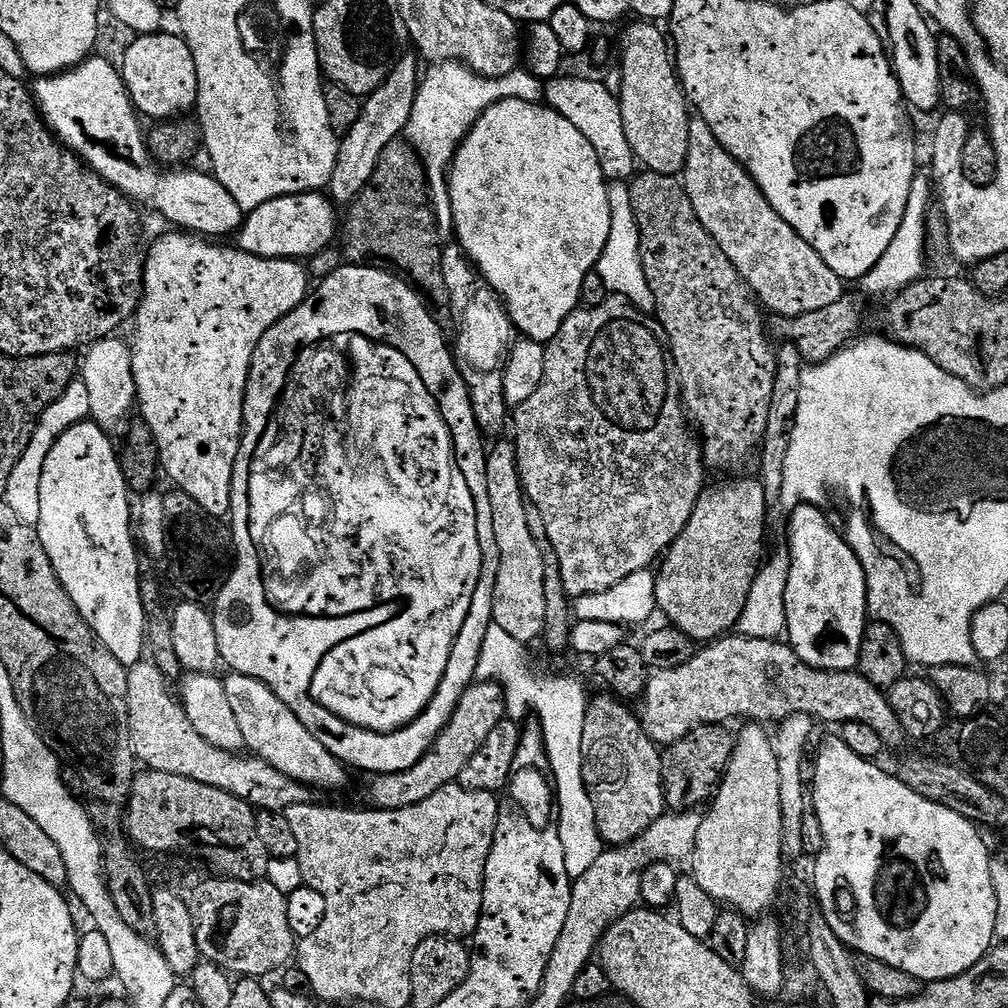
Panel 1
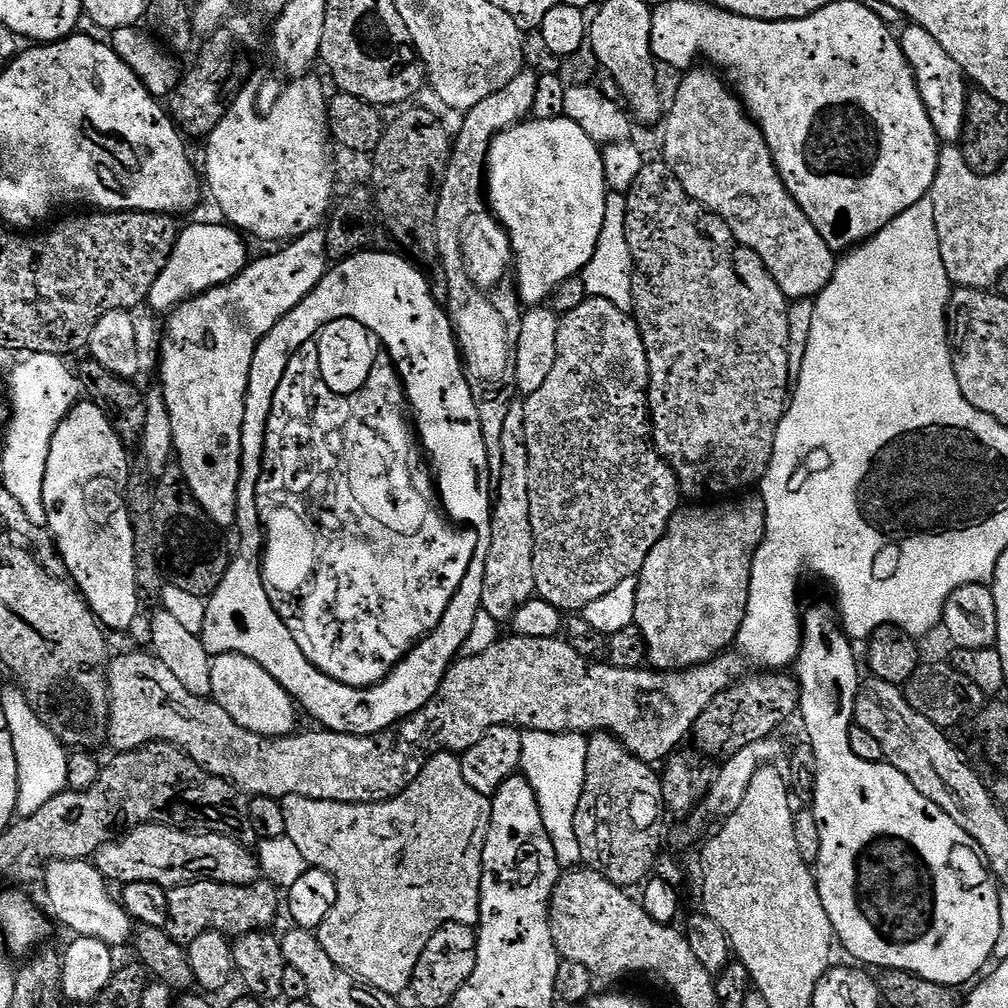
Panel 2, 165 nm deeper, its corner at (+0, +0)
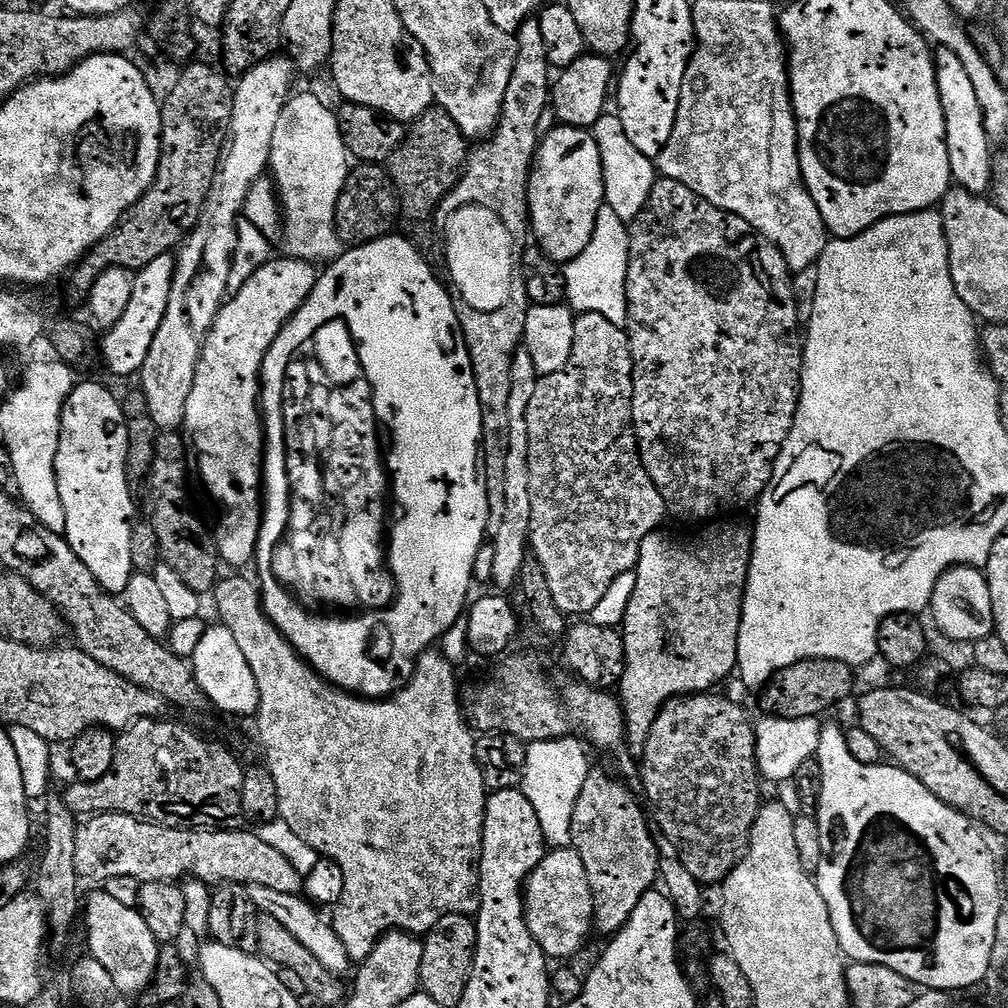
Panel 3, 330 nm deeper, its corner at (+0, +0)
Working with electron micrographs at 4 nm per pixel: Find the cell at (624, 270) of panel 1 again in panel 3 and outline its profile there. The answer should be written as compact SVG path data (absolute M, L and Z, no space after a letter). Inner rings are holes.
M601 208L594 222L594 234L590 246L578 254L578 258L563 265L566 278L566 303L573 313L589 312L602 314L610 322L621 326L628 323L628 299L626 298L626 278L628 277L628 233L629 225L614 210Z

